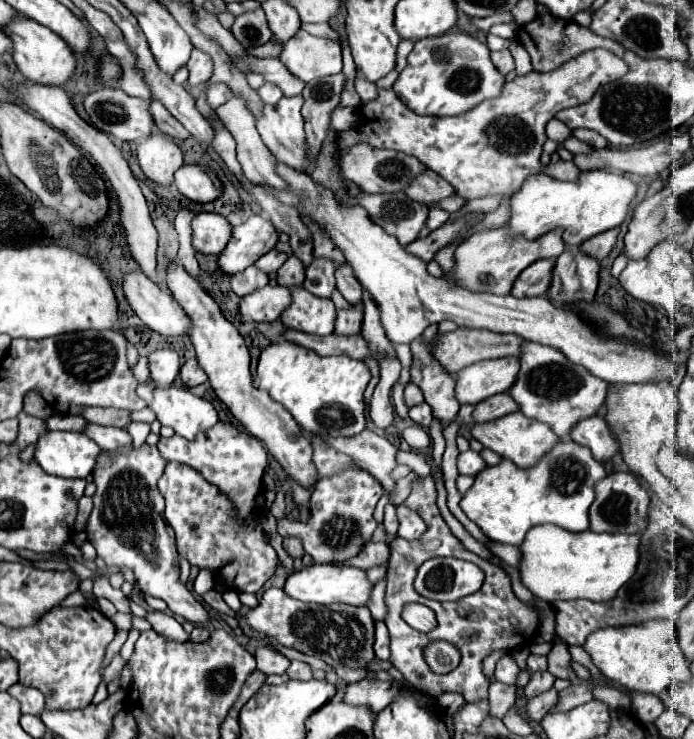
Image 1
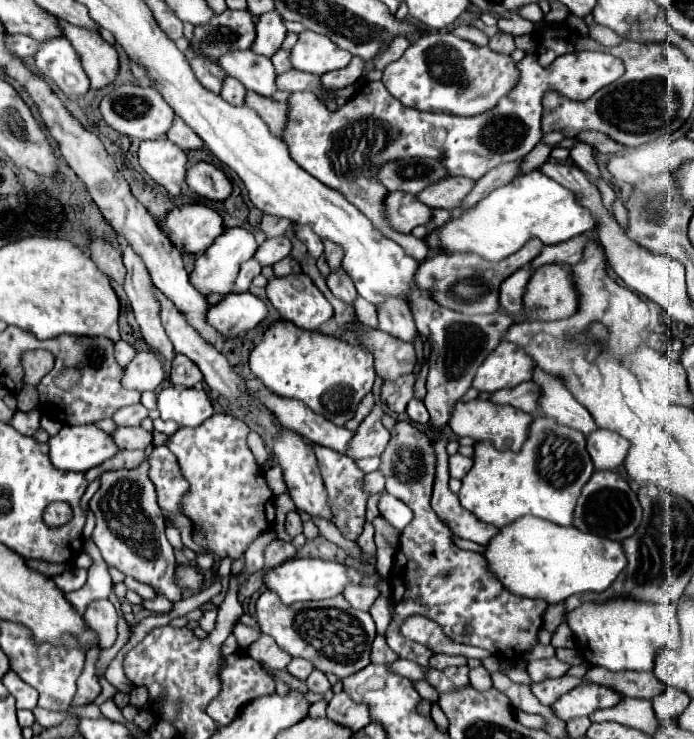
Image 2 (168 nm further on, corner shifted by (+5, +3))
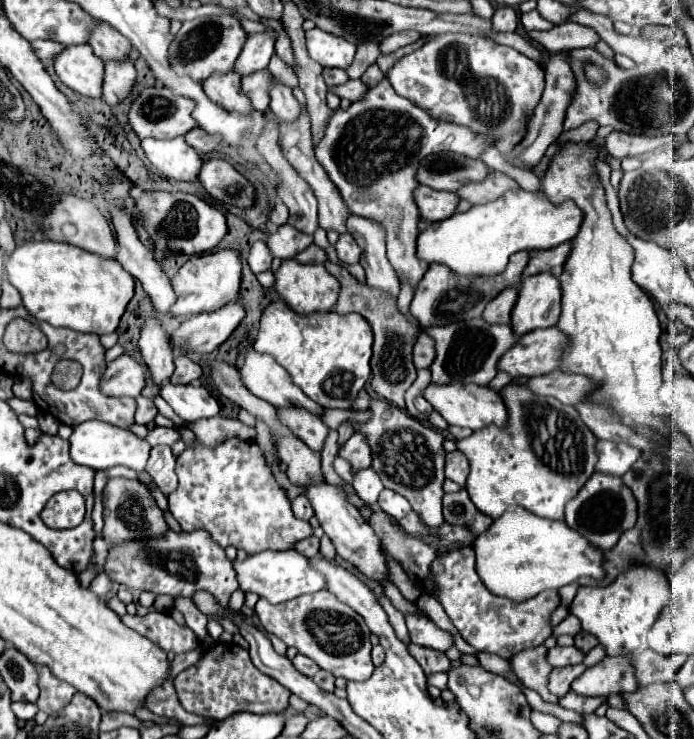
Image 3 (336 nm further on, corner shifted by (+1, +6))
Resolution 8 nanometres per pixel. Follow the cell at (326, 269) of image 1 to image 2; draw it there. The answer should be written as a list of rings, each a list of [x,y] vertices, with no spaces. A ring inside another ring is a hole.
[[[292,224],[292,230],[306,244],[306,248],[314,260],[318,260],[324,254],[322,240],[318,240],[318,236],[314,236],[314,232],[310,232],[310,228],[298,228],[298,224]]]

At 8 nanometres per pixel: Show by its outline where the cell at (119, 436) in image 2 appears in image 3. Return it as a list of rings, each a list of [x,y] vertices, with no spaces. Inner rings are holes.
[[[154,427],[150,429],[146,441],[150,445],[174,445],[180,439],[180,431],[174,429],[166,429],[166,427]]]

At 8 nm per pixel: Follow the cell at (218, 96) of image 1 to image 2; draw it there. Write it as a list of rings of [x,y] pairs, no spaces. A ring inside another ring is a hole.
[[[230,76],[224,78],[220,96],[222,96],[226,102],[230,102],[230,104],[234,104],[234,106],[242,106],[242,104],[244,104],[244,94],[246,94],[246,88],[244,88],[238,80],[234,80],[234,78],[230,78]]]

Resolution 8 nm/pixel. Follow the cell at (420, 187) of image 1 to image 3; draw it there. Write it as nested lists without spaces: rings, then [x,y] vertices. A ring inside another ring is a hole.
[[[494,171],[492,175],[488,175],[482,183],[468,183],[464,185],[458,195],[470,203],[490,203],[498,197],[502,197],[506,191],[514,191],[520,189],[520,185],[510,179],[508,175]]]

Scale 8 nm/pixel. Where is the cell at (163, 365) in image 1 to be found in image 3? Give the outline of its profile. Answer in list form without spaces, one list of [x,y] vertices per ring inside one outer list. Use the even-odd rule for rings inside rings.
[[[120,355],[118,359],[106,365],[106,371],[100,381],[100,391],[108,397],[138,397],[146,383],[146,369],[138,361],[128,355]]]

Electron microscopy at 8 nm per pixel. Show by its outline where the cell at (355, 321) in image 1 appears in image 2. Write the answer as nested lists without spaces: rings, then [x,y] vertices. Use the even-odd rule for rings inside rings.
[[[340,268],[338,272],[332,272],[332,274],[328,276],[326,284],[328,284],[330,292],[332,292],[338,300],[342,300],[344,304],[348,304],[348,306],[352,306],[354,300],[358,298],[358,292],[356,292],[354,284],[350,284],[350,280],[348,280],[348,276],[342,272],[342,268]]]

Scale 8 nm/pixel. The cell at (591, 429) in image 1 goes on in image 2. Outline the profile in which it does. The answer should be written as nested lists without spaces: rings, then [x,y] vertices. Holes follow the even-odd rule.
[[[594,430],[586,436],[586,450],[596,466],[596,470],[612,470],[622,464],[626,458],[626,438],[618,436],[612,430]]]

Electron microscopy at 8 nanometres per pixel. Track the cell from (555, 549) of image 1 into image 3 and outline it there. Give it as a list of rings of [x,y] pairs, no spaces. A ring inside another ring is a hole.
[[[510,507],[494,519],[486,533],[474,541],[476,573],[486,589],[512,601],[526,601],[546,589],[560,589],[578,577],[604,577],[602,551],[594,549],[580,533],[574,533],[564,521],[542,519],[522,507]]]

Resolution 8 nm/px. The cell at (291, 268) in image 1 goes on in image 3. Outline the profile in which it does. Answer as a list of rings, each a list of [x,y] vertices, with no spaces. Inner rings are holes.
[[[310,245],[306,251],[296,255],[296,261],[300,261],[300,263],[326,263],[328,257],[326,257],[326,251],[322,247]]]

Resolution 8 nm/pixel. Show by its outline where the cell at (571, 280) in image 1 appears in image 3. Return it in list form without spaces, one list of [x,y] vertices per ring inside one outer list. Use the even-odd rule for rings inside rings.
[[[550,273],[522,279],[510,321],[514,333],[520,337],[534,329],[556,325],[560,317],[560,295],[560,283]]]

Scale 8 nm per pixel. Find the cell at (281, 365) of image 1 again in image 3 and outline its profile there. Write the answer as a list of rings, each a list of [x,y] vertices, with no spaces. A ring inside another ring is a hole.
[[[278,299],[278,301],[272,301],[270,307],[262,311],[254,347],[260,349],[260,353],[270,353],[292,375],[292,381],[318,405],[328,409],[350,409],[358,391],[364,387],[364,383],[371,376],[372,349],[370,347],[372,344],[371,327],[358,313],[338,315],[336,311],[326,311],[326,313],[318,311],[310,315],[300,315],[292,311],[282,299]]]

